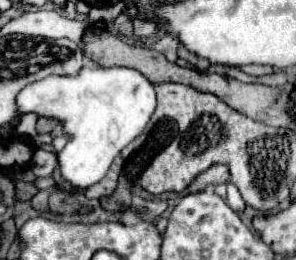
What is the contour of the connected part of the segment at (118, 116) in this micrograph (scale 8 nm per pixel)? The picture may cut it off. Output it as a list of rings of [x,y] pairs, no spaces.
[[[85,65],[75,77],[47,77],[29,85],[19,93],[17,105],[21,113],[37,111],[65,123],[71,141],[63,149],[63,179],[85,189],[99,183],[119,151],[145,129],[155,111],[155,87],[135,69]]]

